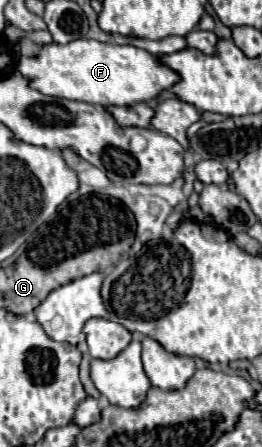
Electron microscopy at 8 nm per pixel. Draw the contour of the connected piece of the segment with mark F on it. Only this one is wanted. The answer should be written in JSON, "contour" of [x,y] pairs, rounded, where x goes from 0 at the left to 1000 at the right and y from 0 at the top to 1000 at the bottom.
{"contour":[[[294,87],[256,101],[164,101],[141,128],[80,128],[73,159],[111,181],[111,195],[156,204],[164,213],[363,230],[393,239],[416,230],[500,235],[592,221],[622,199],[645,199],[683,181],[676,163],[615,145],[592,123],[508,101],[385,96],[363,87]]]}

